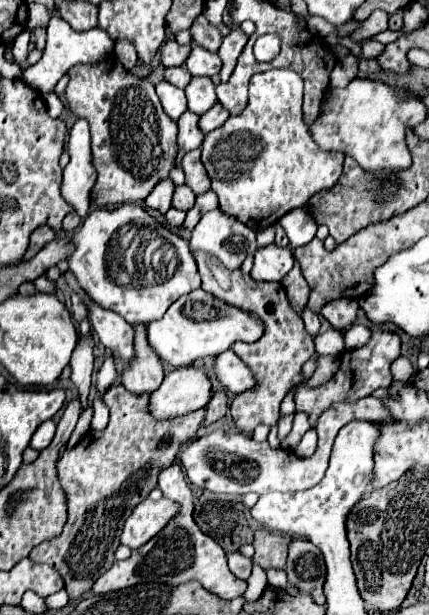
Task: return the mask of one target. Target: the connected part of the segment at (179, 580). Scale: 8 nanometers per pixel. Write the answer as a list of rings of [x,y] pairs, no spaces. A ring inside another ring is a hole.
[[[172,464],[162,470],[158,478],[158,488],[162,494],[174,502],[180,504],[180,512],[166,524],[162,532],[158,532],[152,540],[148,540],[140,550],[132,550],[132,556],[122,562],[114,562],[112,568],[102,574],[92,588],[92,594],[106,594],[114,590],[122,590],[128,586],[136,586],[142,582],[166,582],[166,584],[184,584],[190,580],[200,582],[206,590],[222,596],[222,598],[236,598],[242,596],[248,588],[246,580],[236,578],[226,562],[226,552],[222,546],[204,534],[198,524],[192,518],[194,502],[192,502],[192,490],[188,486],[188,480],[178,464]]]

